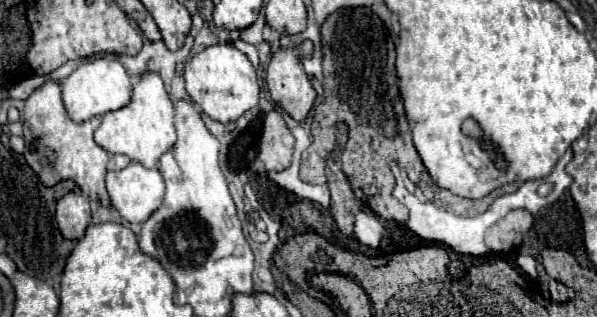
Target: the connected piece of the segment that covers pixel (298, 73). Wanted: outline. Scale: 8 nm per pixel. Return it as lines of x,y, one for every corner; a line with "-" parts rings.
281,47
273,53
267,69
267,89
271,99
295,121
305,121
315,105
317,93
305,73
301,59
303,47

